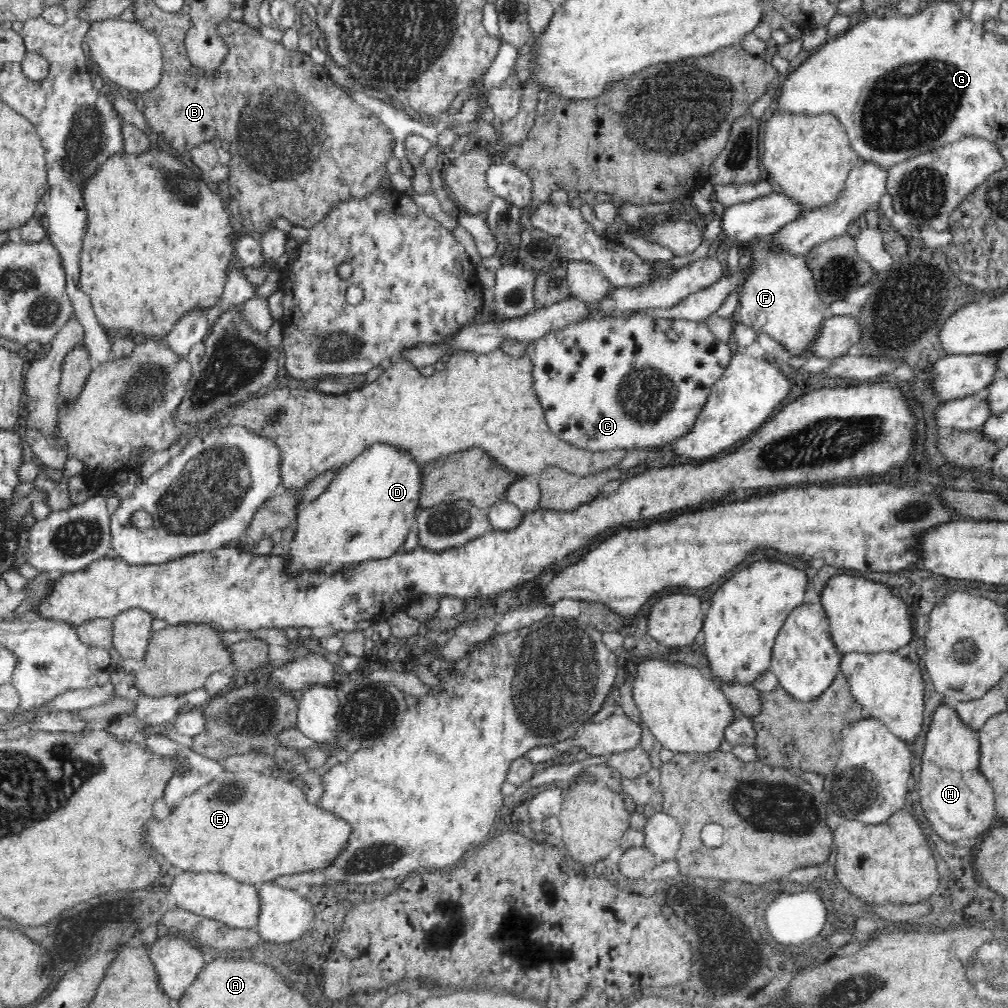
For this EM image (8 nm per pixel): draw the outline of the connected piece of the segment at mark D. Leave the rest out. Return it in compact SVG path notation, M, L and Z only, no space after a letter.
M380 441L371 444L359 455L356 455L345 467L342 467L335 473L335 477L331 480L324 493L311 501L310 504L301 506L299 516L296 518L296 521L298 521L298 530L296 530L296 536L294 536L294 540L292 540L292 544L288 548L287 554L291 557L291 560L288 560L287 569L304 570L304 568L322 568L326 565L330 565L332 569L340 569L363 560L383 559L384 557L390 556L404 544L412 524L416 521L416 516L421 508L420 494L422 494L422 488L424 488L424 464L416 460L412 452L408 451L408 449Z

